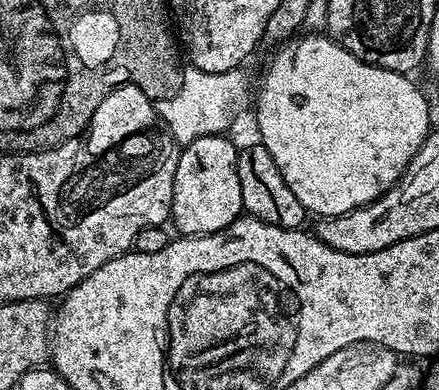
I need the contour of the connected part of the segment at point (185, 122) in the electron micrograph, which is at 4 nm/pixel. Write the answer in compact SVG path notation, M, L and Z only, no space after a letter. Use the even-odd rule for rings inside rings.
M189 66L183 71L183 86L175 98L167 98L157 104L161 121L169 127L169 132L184 146L195 142L195 138L219 136L228 133L233 119L245 108L245 99L250 99L251 88L245 85L244 71L232 68L226 72L208 72Z

